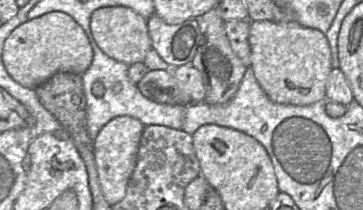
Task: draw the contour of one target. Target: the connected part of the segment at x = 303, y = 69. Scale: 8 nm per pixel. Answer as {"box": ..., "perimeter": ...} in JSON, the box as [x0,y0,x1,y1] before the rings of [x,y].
{"box":[249,20,333,106],"perimeter":[[[296,20],[289,22],[273,22],[273,21],[250,21],[249,45],[251,49],[250,67],[252,68],[255,78],[269,99],[278,104],[306,106],[315,102],[326,100],[326,84],[333,69],[331,64],[331,52],[328,40],[321,31],[313,28],[307,28],[300,25]]]}

